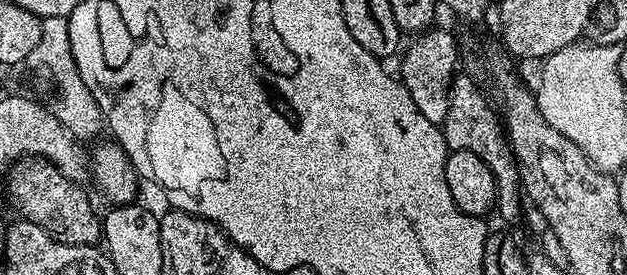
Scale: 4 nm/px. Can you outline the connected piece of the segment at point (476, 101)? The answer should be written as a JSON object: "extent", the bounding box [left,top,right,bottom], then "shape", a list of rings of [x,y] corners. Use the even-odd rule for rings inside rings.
{"extent":[442,73,526,223],"shape":[[[457,73],[452,79],[450,109],[442,124],[444,141],[454,151],[469,151],[474,157],[482,157],[494,177],[496,186],[495,210],[508,223],[516,223],[520,219],[520,210],[526,207],[522,198],[520,185],[520,168],[516,165],[516,156],[512,154],[512,145],[508,140],[505,124],[488,104],[480,87],[464,73]],[[521,199],[521,200],[520,200]]]}

